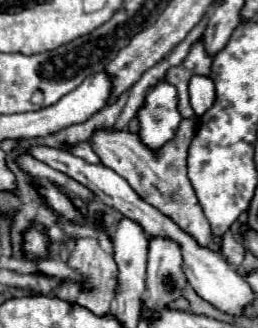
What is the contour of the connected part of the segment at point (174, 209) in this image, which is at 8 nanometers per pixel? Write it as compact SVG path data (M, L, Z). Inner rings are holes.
M183 119L177 135L157 153L149 151L139 141L139 137L127 129L95 129L89 143L93 145L93 151L99 155L101 163L119 173L139 197L145 197L145 201L159 209L163 215L173 217L173 221L185 229L185 233L189 233L201 247L209 247L215 253L221 253L221 245L215 243L215 233L211 231L209 221L205 221L203 209L187 177L187 149L195 135L195 123L195 119Z

